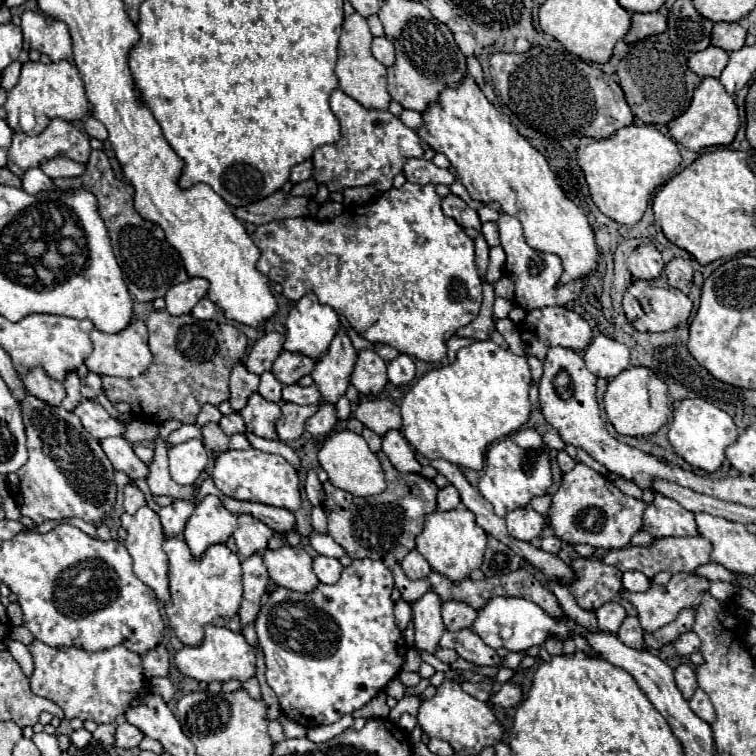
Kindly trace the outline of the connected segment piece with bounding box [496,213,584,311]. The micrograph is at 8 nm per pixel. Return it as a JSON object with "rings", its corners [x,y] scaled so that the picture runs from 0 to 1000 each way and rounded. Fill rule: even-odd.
{"rings":[[[661,282],[661,290],[656,292],[659,308],[661,308],[661,324],[669,332],[669,351],[667,351],[667,364],[680,374],[680,401],[690,406],[693,411],[706,411],[728,403],[749,403],[757,396],[765,396],[772,372],[762,369],[746,380],[735,380],[741,364],[743,364],[743,348],[738,337],[730,335],[717,335],[696,324],[693,311],[690,311],[690,298],[683,287],[675,287],[669,282]]]}

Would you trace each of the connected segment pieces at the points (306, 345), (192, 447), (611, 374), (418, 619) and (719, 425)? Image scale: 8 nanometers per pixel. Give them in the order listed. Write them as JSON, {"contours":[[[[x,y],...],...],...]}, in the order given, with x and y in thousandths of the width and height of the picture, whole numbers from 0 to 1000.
{"contours":[[[[407,388],[386,406],[378,435],[376,462],[421,478],[450,438],[450,422],[437,403],[423,403],[418,390]]],[[[251,581],[246,586],[230,589],[222,597],[225,626],[235,642],[257,642],[265,626],[275,615],[275,597],[262,581]]],[[[788,443],[772,464],[772,478],[788,499],[812,501],[833,485],[833,464],[828,456],[804,448],[802,443]]],[[[566,782],[558,792],[545,798],[545,824],[550,832],[550,858],[563,864],[577,864],[579,848],[587,837],[587,824],[582,813],[585,795],[574,782]]],[[[905,528],[892,541],[892,554],[884,570],[884,581],[892,591],[892,599],[899,602],[918,620],[944,626],[958,610],[958,597],[976,581],[976,567],[963,546],[944,538],[931,528]]]]}

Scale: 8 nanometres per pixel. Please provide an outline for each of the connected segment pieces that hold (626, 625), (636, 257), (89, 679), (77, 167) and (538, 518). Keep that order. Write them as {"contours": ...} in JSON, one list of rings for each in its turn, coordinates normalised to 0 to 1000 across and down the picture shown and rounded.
{"contours":[[[[828,816],[828,819],[825,819],[825,824],[820,827],[820,835],[817,835],[817,845],[820,845],[825,853],[831,853],[831,856],[860,861],[860,864],[868,868],[872,866],[872,860],[858,858],[853,854],[852,845],[849,845],[849,829],[847,829],[844,816]]],[[[847,324],[831,343],[831,358],[841,369],[868,369],[878,356],[873,332],[865,324]]],[[[53,848],[40,853],[45,869],[45,893],[40,909],[48,919],[61,922],[82,935],[87,951],[122,951],[127,956],[148,956],[159,948],[180,917],[190,909],[185,866],[153,853],[140,861],[111,861],[103,856],[63,856]]],[[[69,210],[63,216],[56,216],[53,224],[63,234],[74,237],[74,234],[103,234],[103,231],[108,231],[114,226],[114,218],[111,216],[101,216],[95,210]]],[[[690,671],[690,673],[675,676],[669,681],[669,692],[672,692],[672,705],[680,713],[704,716],[717,705],[720,684],[714,679],[709,679],[704,671]]]]}

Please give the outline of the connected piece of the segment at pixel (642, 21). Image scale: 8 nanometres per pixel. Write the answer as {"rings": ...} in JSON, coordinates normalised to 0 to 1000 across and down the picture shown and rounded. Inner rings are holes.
{"rings":[[[865,15],[865,17],[839,17],[836,20],[836,36],[831,46],[825,49],[828,57],[839,57],[847,52],[854,52],[860,46],[870,46],[881,41],[881,20]]]}

